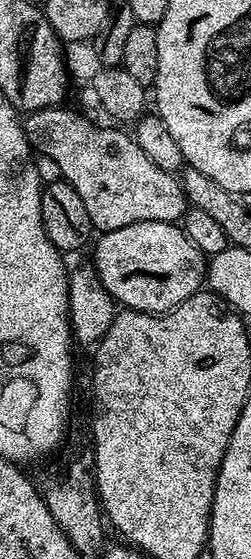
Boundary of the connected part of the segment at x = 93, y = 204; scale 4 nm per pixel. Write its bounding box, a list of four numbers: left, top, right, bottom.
[23,106,190,233]

